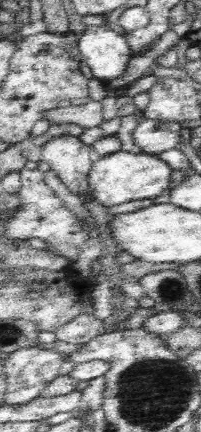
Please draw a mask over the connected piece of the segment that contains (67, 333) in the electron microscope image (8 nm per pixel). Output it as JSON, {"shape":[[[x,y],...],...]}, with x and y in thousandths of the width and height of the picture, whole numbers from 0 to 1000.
{"shape":[[[403,727],[373,741],[294,755],[274,764],[279,787],[368,799],[408,799],[512,771],[512,748],[473,731]]]}

